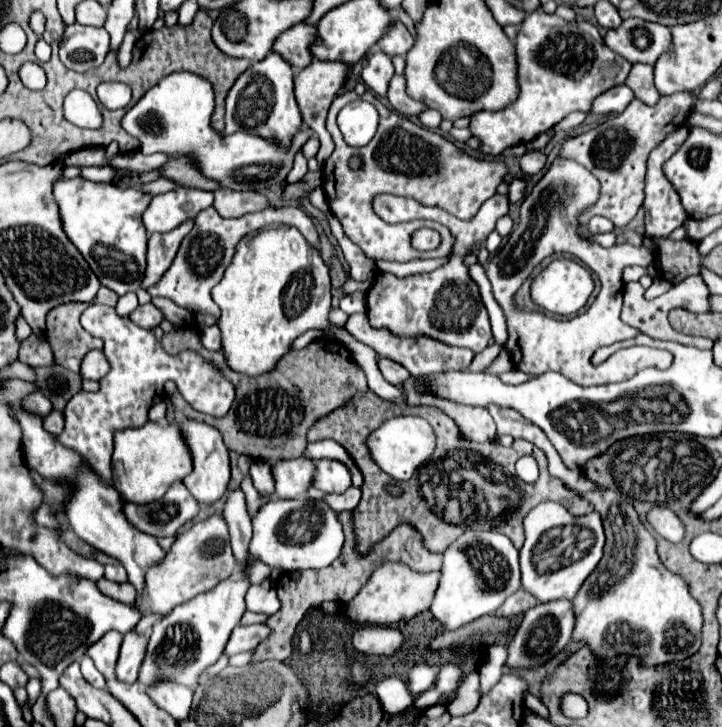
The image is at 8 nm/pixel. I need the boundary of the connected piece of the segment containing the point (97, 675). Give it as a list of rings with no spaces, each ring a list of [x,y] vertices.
[[[85,656],[81,660],[81,672],[89,684],[93,684],[95,688],[105,688],[105,678],[101,676],[101,672],[97,672],[97,668],[89,656]]]

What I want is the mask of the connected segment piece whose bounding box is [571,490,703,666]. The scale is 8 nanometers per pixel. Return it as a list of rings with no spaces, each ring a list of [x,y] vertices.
[[[587,492],[585,498],[601,514],[607,542],[601,562],[571,600],[575,614],[571,642],[589,646],[597,658],[629,654],[643,658],[647,666],[689,658],[699,650],[703,616],[685,580],[665,570],[655,552],[653,534],[619,492]]]

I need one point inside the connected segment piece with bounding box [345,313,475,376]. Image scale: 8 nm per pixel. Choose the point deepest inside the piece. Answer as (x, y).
(420, 356)

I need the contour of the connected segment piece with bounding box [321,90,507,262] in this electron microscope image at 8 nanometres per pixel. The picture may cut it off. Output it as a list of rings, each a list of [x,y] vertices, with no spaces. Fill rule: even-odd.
[[[353,90],[339,94],[333,100],[329,116],[327,116],[327,130],[335,142],[335,150],[323,166],[323,184],[321,186],[329,198],[329,208],[341,220],[345,234],[353,242],[357,242],[357,246],[369,258],[395,260],[395,262],[409,262],[415,258],[445,258],[453,244],[451,232],[437,222],[429,222],[429,220],[413,220],[407,224],[383,222],[373,212],[373,206],[371,206],[375,194],[387,192],[387,194],[395,194],[395,196],[411,196],[425,206],[443,208],[445,212],[453,214],[459,220],[471,220],[477,214],[477,210],[481,208],[481,204],[497,192],[497,186],[501,184],[503,176],[507,174],[505,162],[471,158],[469,154],[459,150],[453,142],[445,140],[439,132],[421,128],[419,124],[407,120],[399,112],[393,112],[391,108],[383,106],[383,102],[371,92],[365,92],[363,96],[355,94]],[[353,100],[371,102],[381,116],[377,134],[373,136],[373,140],[367,146],[361,146],[361,148],[353,148],[349,144],[345,144],[343,136],[337,128],[337,122],[335,122],[339,110]],[[353,154],[363,156],[363,166],[357,172],[353,172],[349,168],[349,158]],[[419,228],[437,230],[441,234],[441,244],[435,250],[427,250],[427,252],[415,250],[411,246],[411,236]]]

